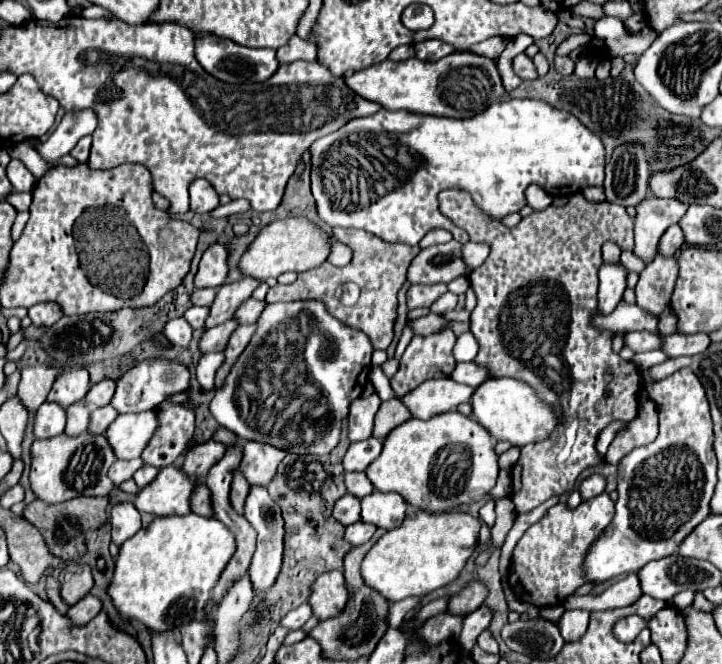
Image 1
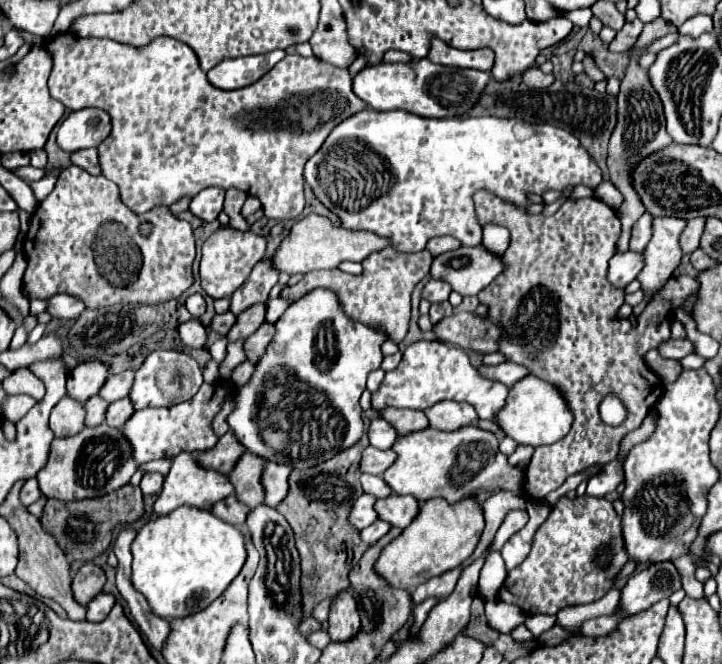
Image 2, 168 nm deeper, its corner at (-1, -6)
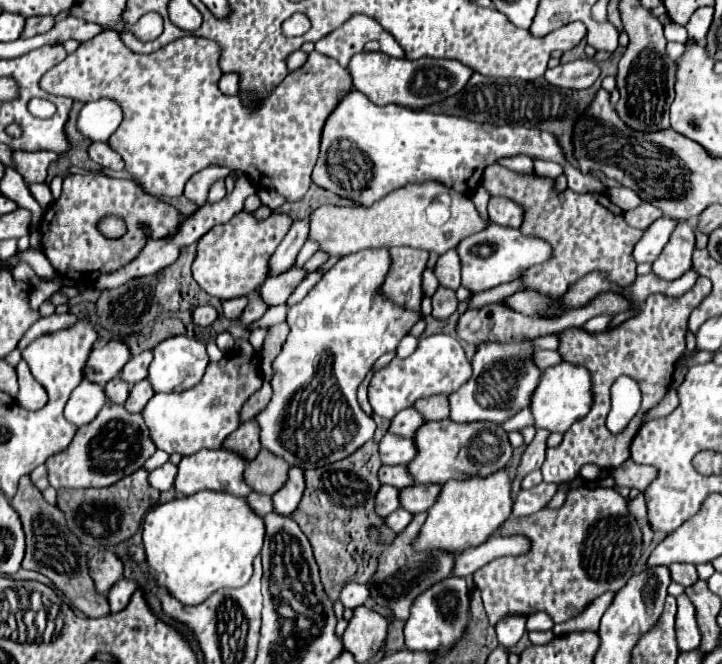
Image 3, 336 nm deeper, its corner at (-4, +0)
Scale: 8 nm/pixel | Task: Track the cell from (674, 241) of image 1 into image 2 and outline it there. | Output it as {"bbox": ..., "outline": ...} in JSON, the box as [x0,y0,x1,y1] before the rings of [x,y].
{"bbox":[680,217,704,253],"outline":[[[704,217],[688,221],[686,229],[680,235],[680,249],[682,249],[682,253],[692,253],[692,251],[698,249],[698,241],[700,241],[702,229],[704,229]]]}

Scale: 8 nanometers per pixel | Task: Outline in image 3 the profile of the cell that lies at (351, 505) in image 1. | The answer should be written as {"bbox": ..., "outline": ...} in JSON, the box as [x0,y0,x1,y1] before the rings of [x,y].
{"bbox":[377,485,399,517],"outline":[[[383,485],[381,491],[377,493],[377,513],[381,517],[387,517],[395,509],[399,509],[399,489],[391,485]]]}

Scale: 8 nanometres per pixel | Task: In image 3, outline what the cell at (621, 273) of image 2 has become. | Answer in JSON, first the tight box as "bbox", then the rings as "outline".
{"bbox":[633,217,679,263],"outline":[[[659,217],[655,223],[651,223],[645,229],[641,241],[637,243],[637,247],[633,251],[635,261],[637,263],[653,263],[657,259],[657,255],[661,253],[661,249],[665,247],[665,243],[669,241],[677,223],[679,221],[669,219],[669,217]]]}

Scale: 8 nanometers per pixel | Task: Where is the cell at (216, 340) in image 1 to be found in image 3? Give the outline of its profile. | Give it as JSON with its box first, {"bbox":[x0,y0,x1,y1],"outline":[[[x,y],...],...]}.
{"bbox":[261,267,307,307],"outline":[[[289,267],[285,273],[269,277],[265,281],[265,285],[261,287],[261,297],[265,299],[265,303],[269,303],[271,307],[281,305],[289,299],[289,295],[295,291],[295,287],[305,279],[307,271],[303,267]]]}

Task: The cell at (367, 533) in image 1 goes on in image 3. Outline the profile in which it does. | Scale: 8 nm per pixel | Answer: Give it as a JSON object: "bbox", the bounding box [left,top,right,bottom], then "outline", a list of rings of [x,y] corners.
{"bbox":[385,509,413,533],"outline":[[[397,509],[393,515],[385,517],[385,523],[389,523],[389,527],[393,527],[393,531],[399,531],[401,533],[411,523],[411,519],[413,519],[413,515],[409,511]]]}

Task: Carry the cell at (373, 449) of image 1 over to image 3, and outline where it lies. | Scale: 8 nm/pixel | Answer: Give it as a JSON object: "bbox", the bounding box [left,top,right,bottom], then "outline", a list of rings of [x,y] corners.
{"bbox":[379,433,417,465],"outline":[[[387,433],[381,441],[379,455],[383,465],[407,465],[409,461],[415,459],[417,447],[415,447],[415,441],[409,437]]]}

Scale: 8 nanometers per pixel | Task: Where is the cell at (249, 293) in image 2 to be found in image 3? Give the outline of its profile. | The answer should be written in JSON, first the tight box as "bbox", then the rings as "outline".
{"bbox":[269,217,309,275],"outline":[[[309,217],[293,221],[289,233],[285,235],[285,239],[279,243],[277,251],[273,253],[271,261],[269,261],[269,269],[271,275],[279,275],[281,271],[285,271],[287,267],[291,267],[297,259],[297,253],[301,251],[303,243],[309,237]]]}

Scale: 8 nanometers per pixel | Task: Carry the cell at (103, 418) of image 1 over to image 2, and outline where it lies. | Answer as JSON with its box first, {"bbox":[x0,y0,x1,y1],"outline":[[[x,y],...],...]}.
{"bbox":[106,397,134,429],"outline":[[[128,397],[118,399],[118,401],[114,401],[114,403],[108,405],[106,425],[114,427],[114,429],[120,429],[120,427],[130,419],[132,413],[134,413],[134,407],[130,405],[130,399],[128,399]]]}

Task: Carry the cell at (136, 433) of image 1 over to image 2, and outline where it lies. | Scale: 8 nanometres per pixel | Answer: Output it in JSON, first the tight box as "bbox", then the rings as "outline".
{"bbox":[122,383,228,465],"outline":[[[204,383],[200,387],[200,391],[188,401],[182,401],[172,407],[134,411],[134,415],[122,427],[122,433],[132,447],[134,461],[140,465],[140,463],[146,463],[152,459],[164,459],[164,457],[172,459],[182,451],[192,453],[194,449],[206,451],[206,449],[214,447],[218,437],[214,435],[210,423],[212,423],[212,417],[220,411],[220,405],[222,405],[226,393],[228,391],[222,387],[222,383],[214,383],[214,385]]]}

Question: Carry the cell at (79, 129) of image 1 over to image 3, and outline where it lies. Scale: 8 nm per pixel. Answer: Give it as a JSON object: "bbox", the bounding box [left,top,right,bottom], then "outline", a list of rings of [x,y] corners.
{"bbox":[77,99,123,141],"outline":[[[97,99],[83,105],[77,119],[77,127],[91,141],[107,141],[119,127],[121,119],[123,119],[123,113],[117,101]]]}

